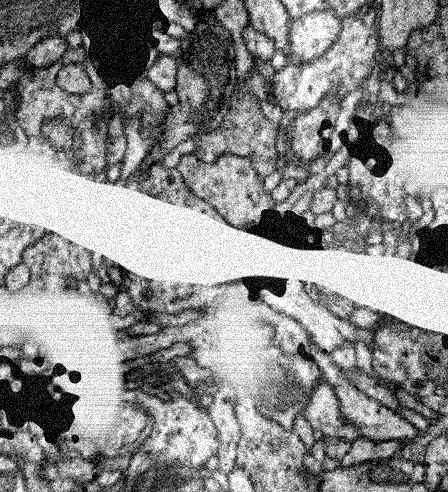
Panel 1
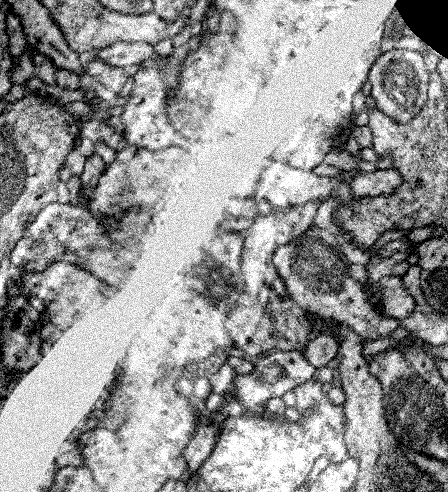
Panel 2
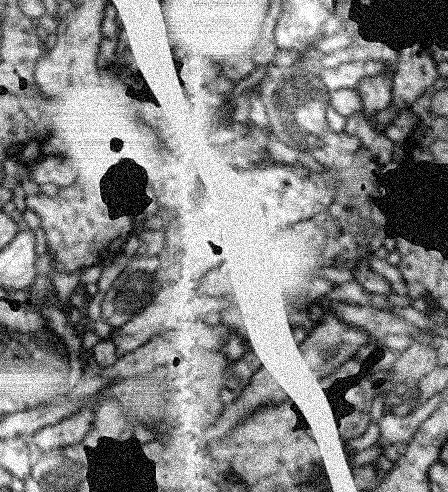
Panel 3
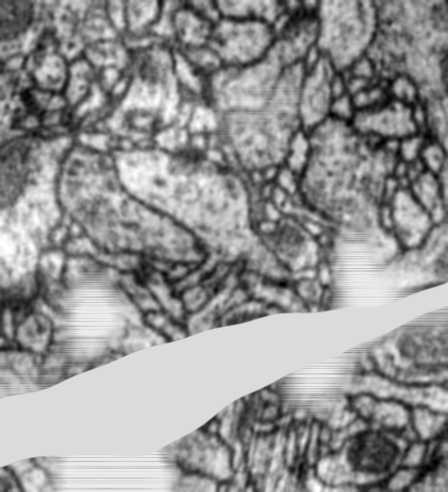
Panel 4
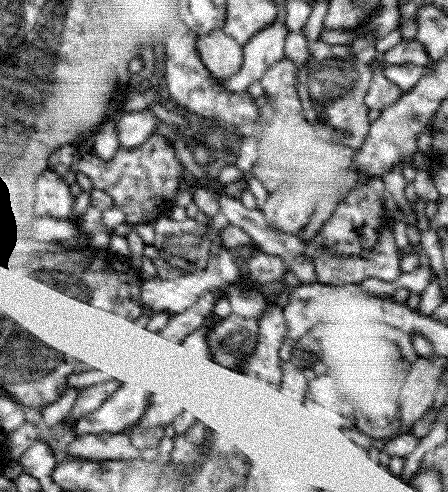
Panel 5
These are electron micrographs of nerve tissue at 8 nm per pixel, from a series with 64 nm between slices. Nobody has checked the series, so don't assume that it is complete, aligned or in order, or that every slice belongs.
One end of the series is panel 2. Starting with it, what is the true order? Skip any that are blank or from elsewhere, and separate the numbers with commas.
2, 4, 3, 1, 5

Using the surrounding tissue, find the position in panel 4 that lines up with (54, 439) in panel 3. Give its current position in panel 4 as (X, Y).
(385, 412)

